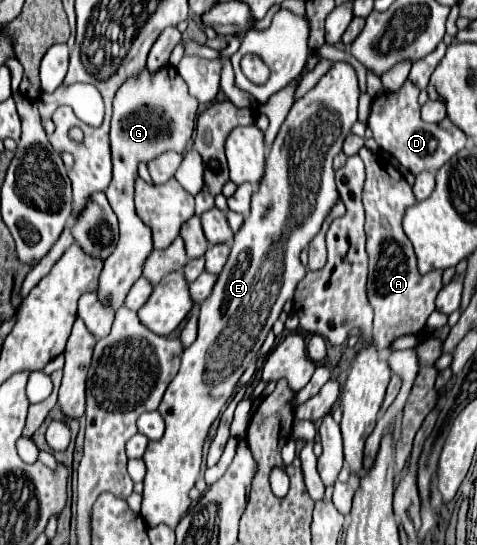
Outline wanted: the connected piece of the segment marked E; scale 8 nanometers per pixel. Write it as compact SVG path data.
M334 63L316 87L292 105L272 143L266 157L264 183L252 195L250 215L234 235L232 251L224 271L218 275L216 289L200 307L198 337L184 349L180 371L158 407L166 421L166 433L160 441L148 443L142 457L148 471L140 515L148 527L166 523L174 529L188 513L192 503L188 493L200 475L202 447L210 425L234 395L242 373L258 355L284 303L294 297L298 283L306 275L300 253L340 201L332 159L342 151L342 143L356 123L358 97L354 67L350 63Z

